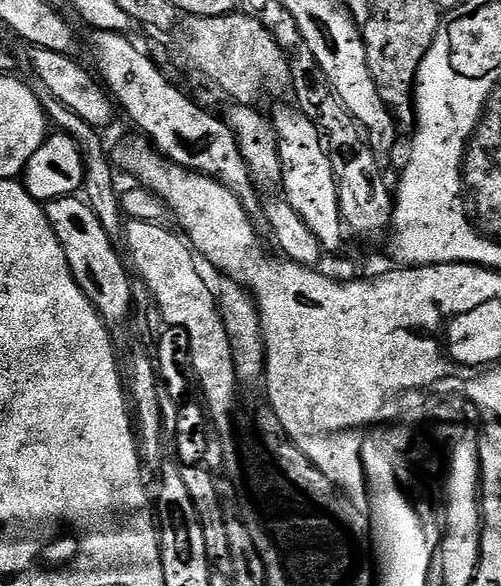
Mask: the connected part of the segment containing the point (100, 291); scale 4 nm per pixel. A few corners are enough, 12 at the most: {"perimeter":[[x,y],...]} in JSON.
{"perimeter":[[80,197],[43,209],[106,326],[133,312],[133,280]]}

